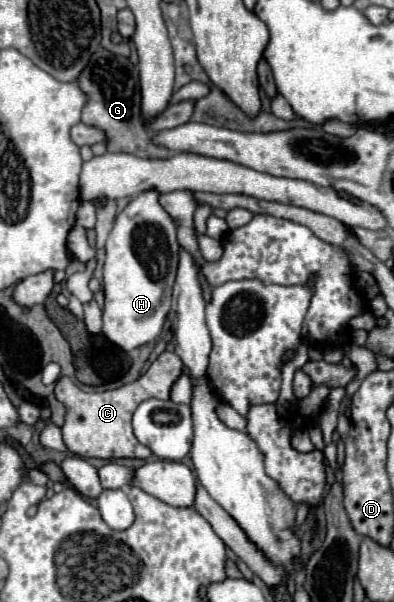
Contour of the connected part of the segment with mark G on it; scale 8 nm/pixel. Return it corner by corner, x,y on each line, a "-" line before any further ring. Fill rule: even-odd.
106,50
92,54
90,64
78,78
80,88
88,94
88,104
82,110
82,122
106,132
108,152
128,152
140,158
170,158
170,150
152,140
140,118
140,84
138,68
126,56
118,56

